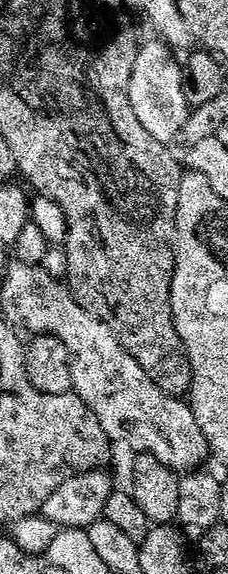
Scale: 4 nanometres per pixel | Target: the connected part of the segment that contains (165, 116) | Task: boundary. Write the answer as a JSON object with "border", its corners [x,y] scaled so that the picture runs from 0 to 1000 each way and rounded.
{"border":[[[675,68],[649,73],[636,70],[605,84],[579,131],[566,134],[566,174],[614,218],[667,239],[737,253],[794,233],[820,214],[833,181],[816,169],[807,124],[785,105],[776,110],[763,99],[768,91],[724,70]]]}

